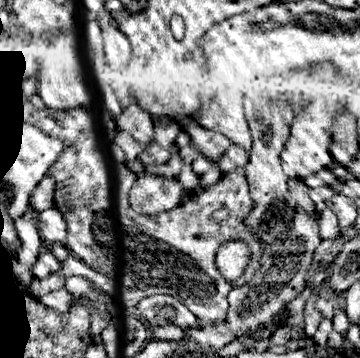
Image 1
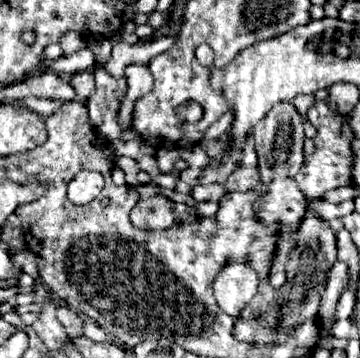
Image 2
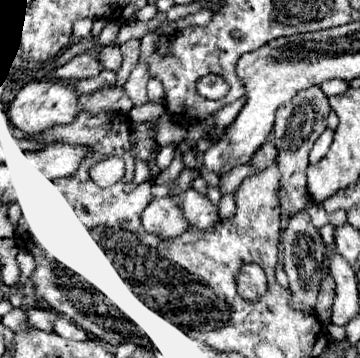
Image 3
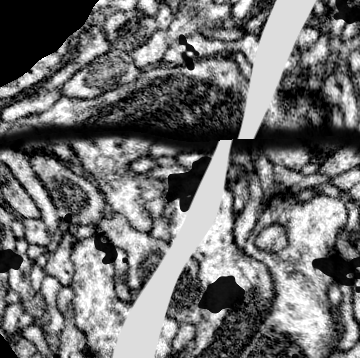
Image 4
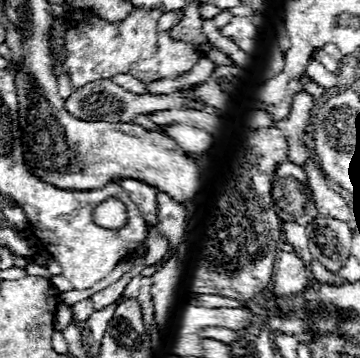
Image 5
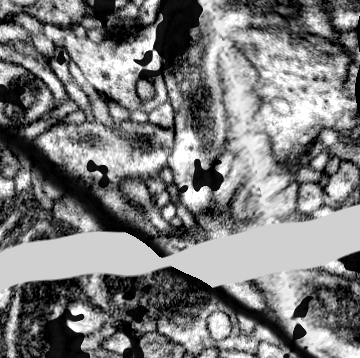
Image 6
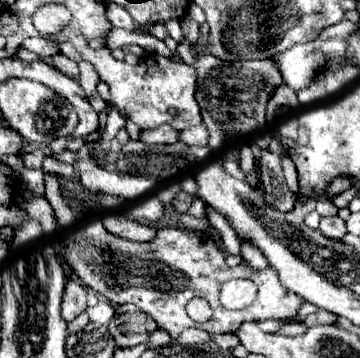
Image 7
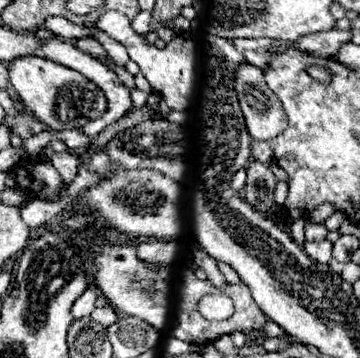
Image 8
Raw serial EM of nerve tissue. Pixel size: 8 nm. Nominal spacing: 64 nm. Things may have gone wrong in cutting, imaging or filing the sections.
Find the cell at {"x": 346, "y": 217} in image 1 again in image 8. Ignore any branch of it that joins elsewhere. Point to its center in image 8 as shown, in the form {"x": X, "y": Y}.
{"x": 322, "y": 251}

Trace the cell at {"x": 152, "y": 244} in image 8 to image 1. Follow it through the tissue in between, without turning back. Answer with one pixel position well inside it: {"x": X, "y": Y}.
{"x": 153, "y": 196}

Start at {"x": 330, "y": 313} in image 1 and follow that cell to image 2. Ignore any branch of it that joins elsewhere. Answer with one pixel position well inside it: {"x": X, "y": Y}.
{"x": 348, "y": 330}

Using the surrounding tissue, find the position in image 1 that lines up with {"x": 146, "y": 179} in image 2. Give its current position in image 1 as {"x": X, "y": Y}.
{"x": 144, "y": 161}

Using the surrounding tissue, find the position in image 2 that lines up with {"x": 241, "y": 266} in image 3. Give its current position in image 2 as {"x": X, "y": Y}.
{"x": 224, "y": 272}

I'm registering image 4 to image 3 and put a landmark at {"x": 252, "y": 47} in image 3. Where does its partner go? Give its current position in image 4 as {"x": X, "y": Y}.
{"x": 272, "y": 297}

